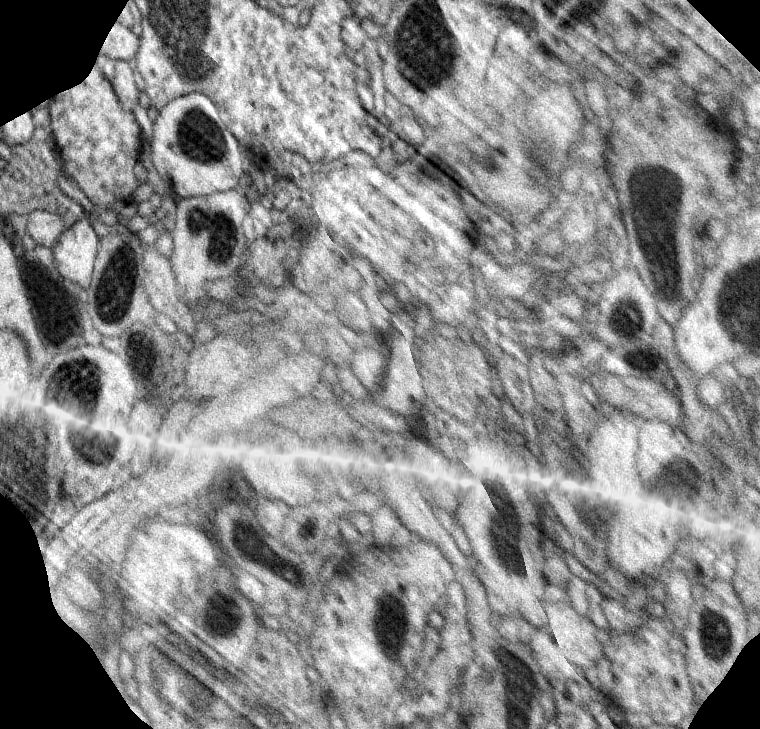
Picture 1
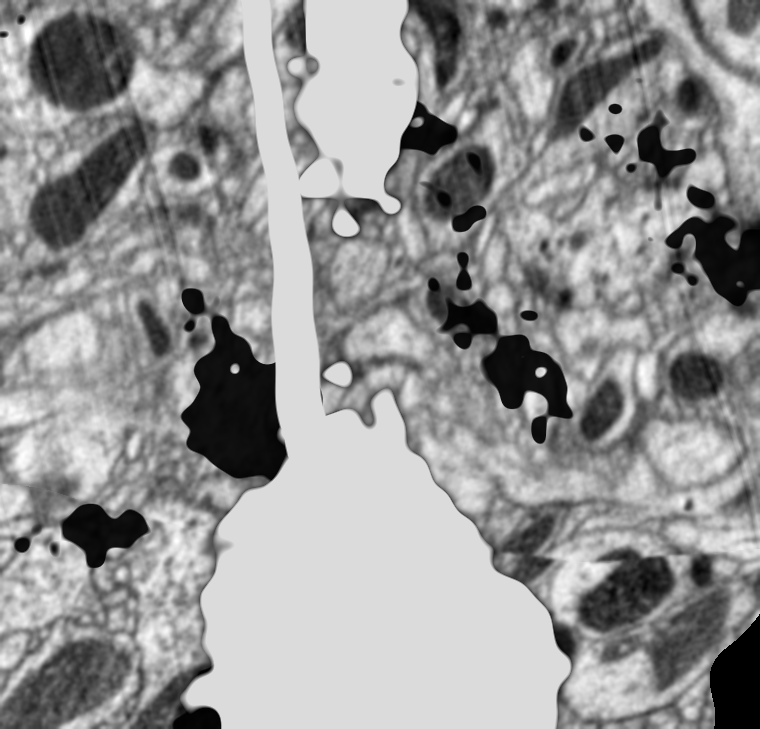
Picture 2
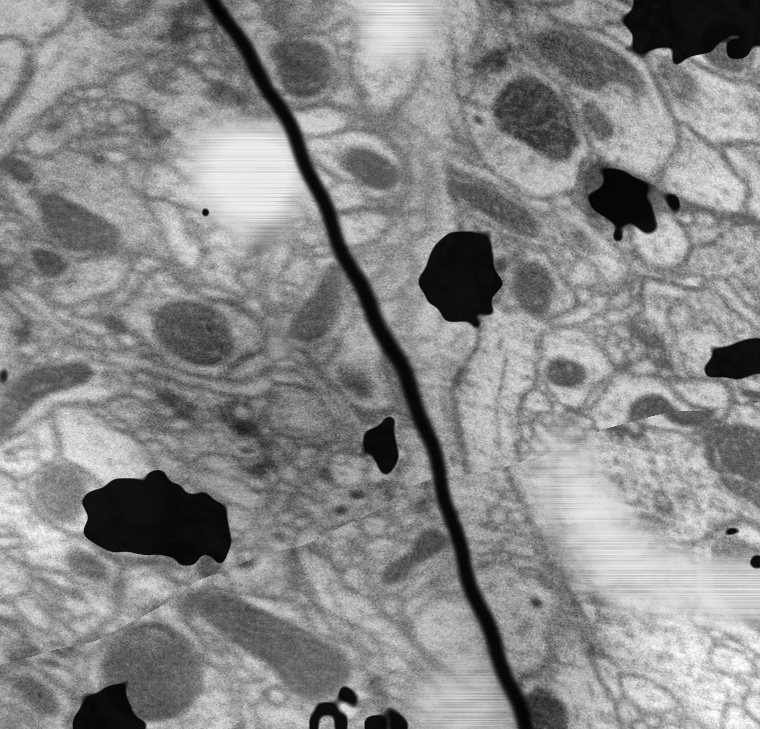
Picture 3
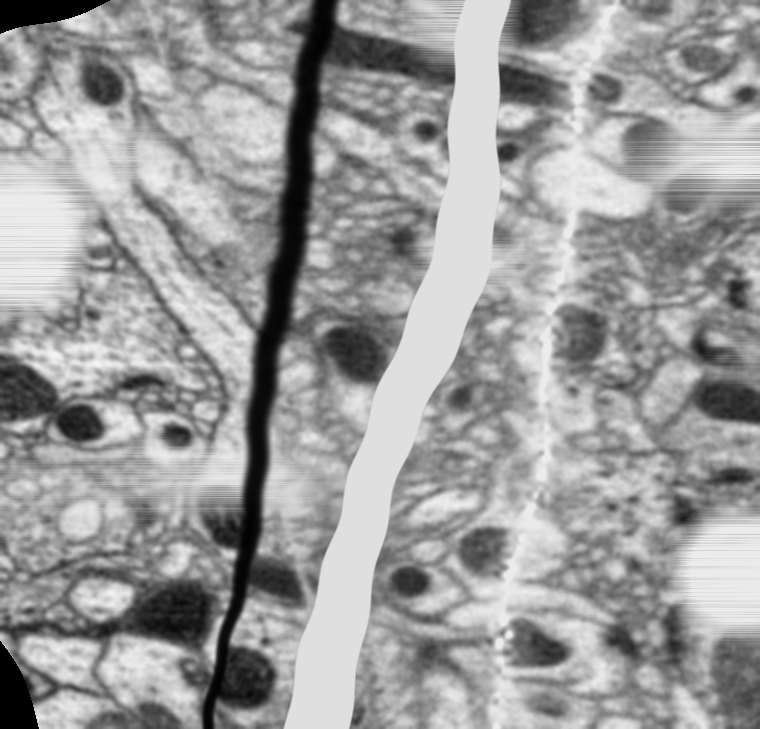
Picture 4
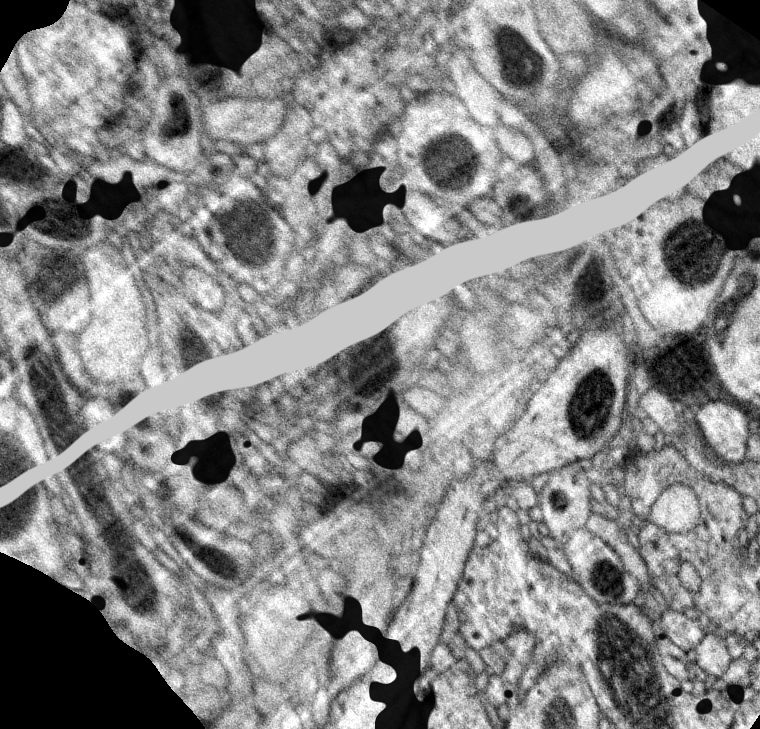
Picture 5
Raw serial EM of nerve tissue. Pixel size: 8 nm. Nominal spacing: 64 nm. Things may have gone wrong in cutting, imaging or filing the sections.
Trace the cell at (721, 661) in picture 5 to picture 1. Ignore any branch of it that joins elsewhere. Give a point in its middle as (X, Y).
(116, 40)

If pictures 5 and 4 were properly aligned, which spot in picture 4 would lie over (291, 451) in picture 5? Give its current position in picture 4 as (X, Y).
(322, 243)

